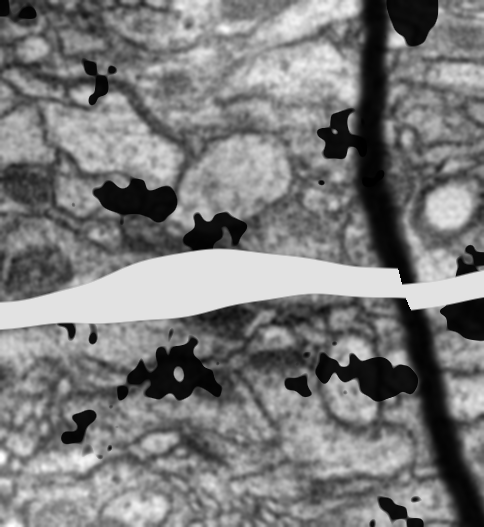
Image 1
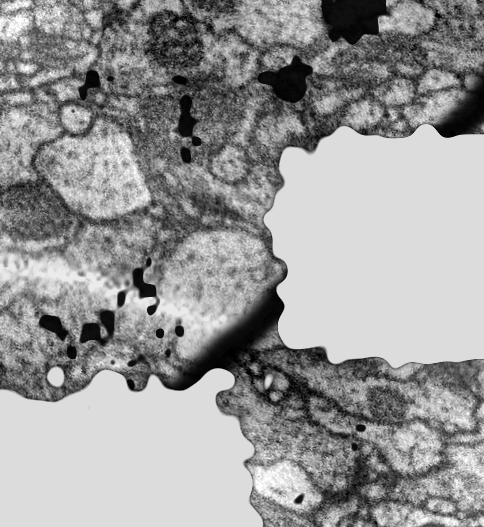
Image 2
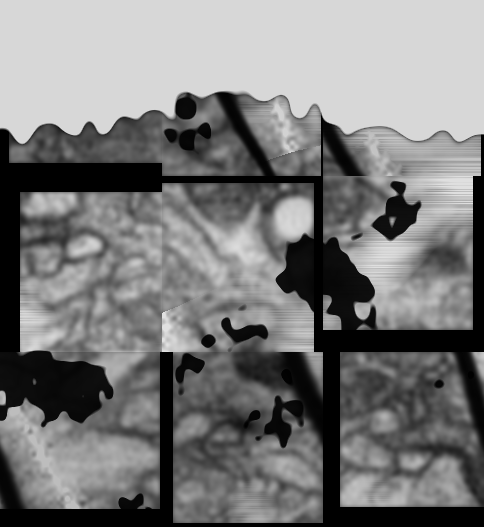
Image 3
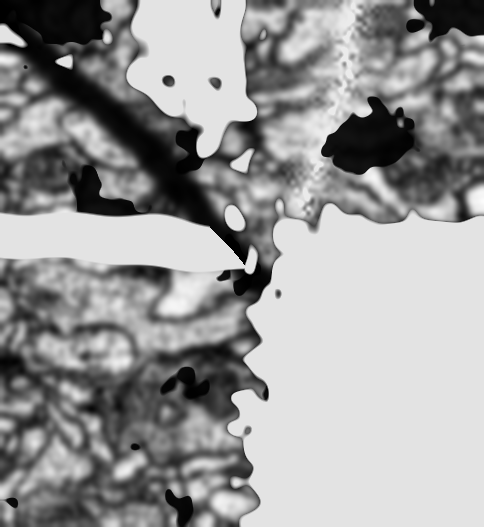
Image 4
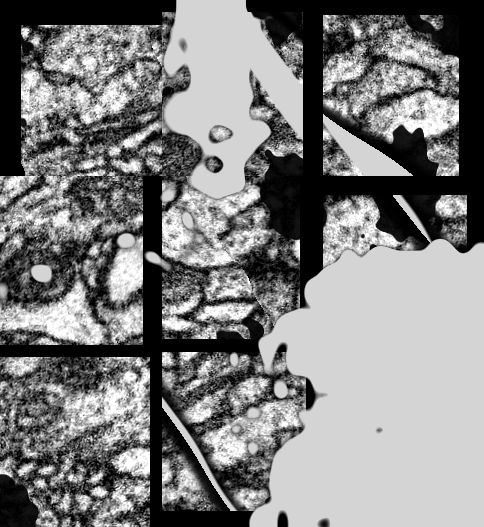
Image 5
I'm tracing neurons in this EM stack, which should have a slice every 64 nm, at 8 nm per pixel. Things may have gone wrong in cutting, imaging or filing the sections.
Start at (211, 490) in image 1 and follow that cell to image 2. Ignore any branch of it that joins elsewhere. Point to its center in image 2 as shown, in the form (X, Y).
(287, 485)

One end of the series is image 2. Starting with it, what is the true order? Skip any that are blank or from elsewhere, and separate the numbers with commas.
2, 5, 4, 3, 1

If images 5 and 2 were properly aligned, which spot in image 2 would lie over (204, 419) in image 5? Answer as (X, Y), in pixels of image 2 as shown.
(316, 115)

